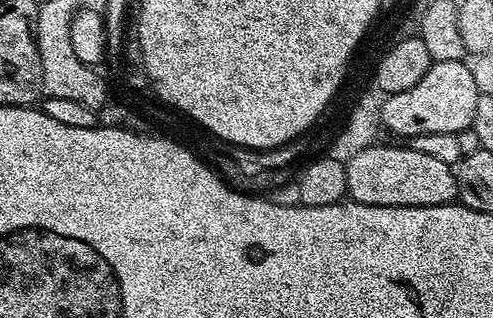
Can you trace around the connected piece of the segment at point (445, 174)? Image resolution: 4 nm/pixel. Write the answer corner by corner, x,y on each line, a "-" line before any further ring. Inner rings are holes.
396,143
400,145
366,145
354,158
346,161
346,174
348,175
348,187
346,188
349,200
359,201
365,205
399,205
400,207
428,207
429,205
448,205
457,198
458,195
458,179
455,170
448,163
444,163
444,159
440,159
436,155
428,155
424,151
420,151
416,147
408,146
406,143

